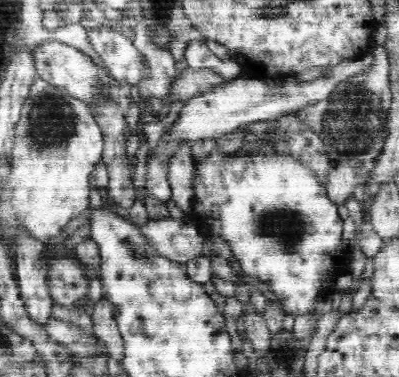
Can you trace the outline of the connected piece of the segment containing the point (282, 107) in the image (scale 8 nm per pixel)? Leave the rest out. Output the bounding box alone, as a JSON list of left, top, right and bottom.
[145,54,372,203]

